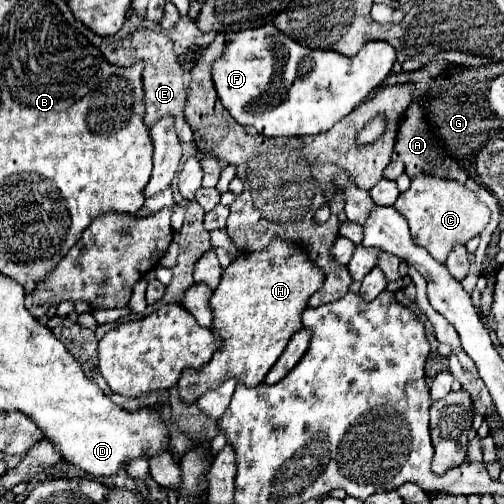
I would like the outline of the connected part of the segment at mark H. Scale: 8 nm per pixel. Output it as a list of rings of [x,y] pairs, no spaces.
[[[274,240],[266,250],[238,256],[222,274],[218,288],[210,298],[214,314],[212,332],[222,340],[212,360],[200,368],[182,372],[178,380],[180,398],[190,404],[206,390],[218,388],[224,380],[236,378],[246,386],[264,382],[268,370],[284,352],[292,334],[302,328],[302,312],[308,298],[322,286],[324,274],[296,244]]]

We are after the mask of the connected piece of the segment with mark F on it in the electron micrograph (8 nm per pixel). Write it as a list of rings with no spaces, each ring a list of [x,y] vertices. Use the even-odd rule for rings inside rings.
[[[274,24],[264,28],[250,28],[232,36],[224,54],[212,64],[212,82],[220,102],[232,118],[256,128],[264,136],[312,136],[330,130],[336,122],[348,116],[380,82],[390,74],[396,62],[396,50],[388,42],[368,42],[356,58],[346,58],[332,50],[310,50],[284,36]]]

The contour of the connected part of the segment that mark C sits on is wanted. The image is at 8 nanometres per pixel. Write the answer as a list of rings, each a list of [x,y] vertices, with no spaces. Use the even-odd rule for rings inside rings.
[[[428,174],[414,176],[410,188],[398,196],[394,208],[408,220],[414,242],[426,248],[430,256],[438,262],[446,260],[454,244],[466,244],[472,236],[480,234],[490,222],[488,206],[482,204],[476,194],[470,192],[464,184]]]

